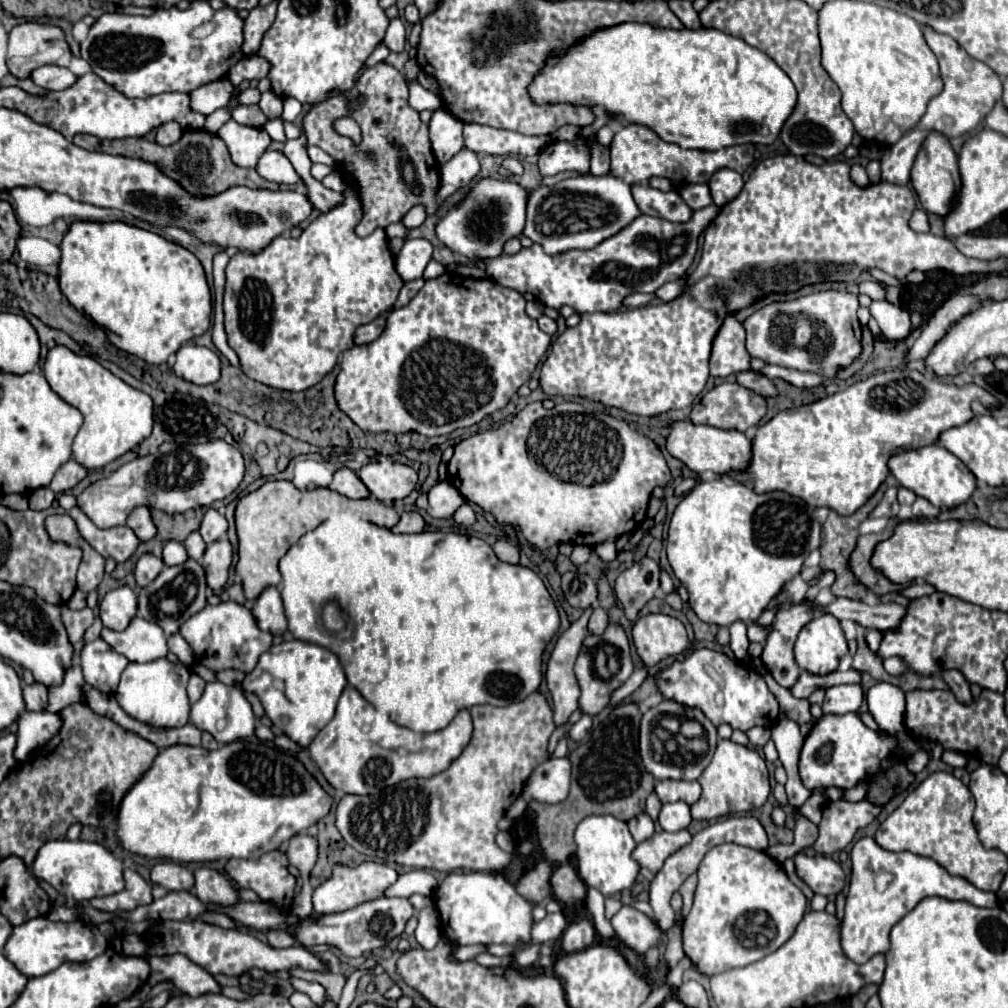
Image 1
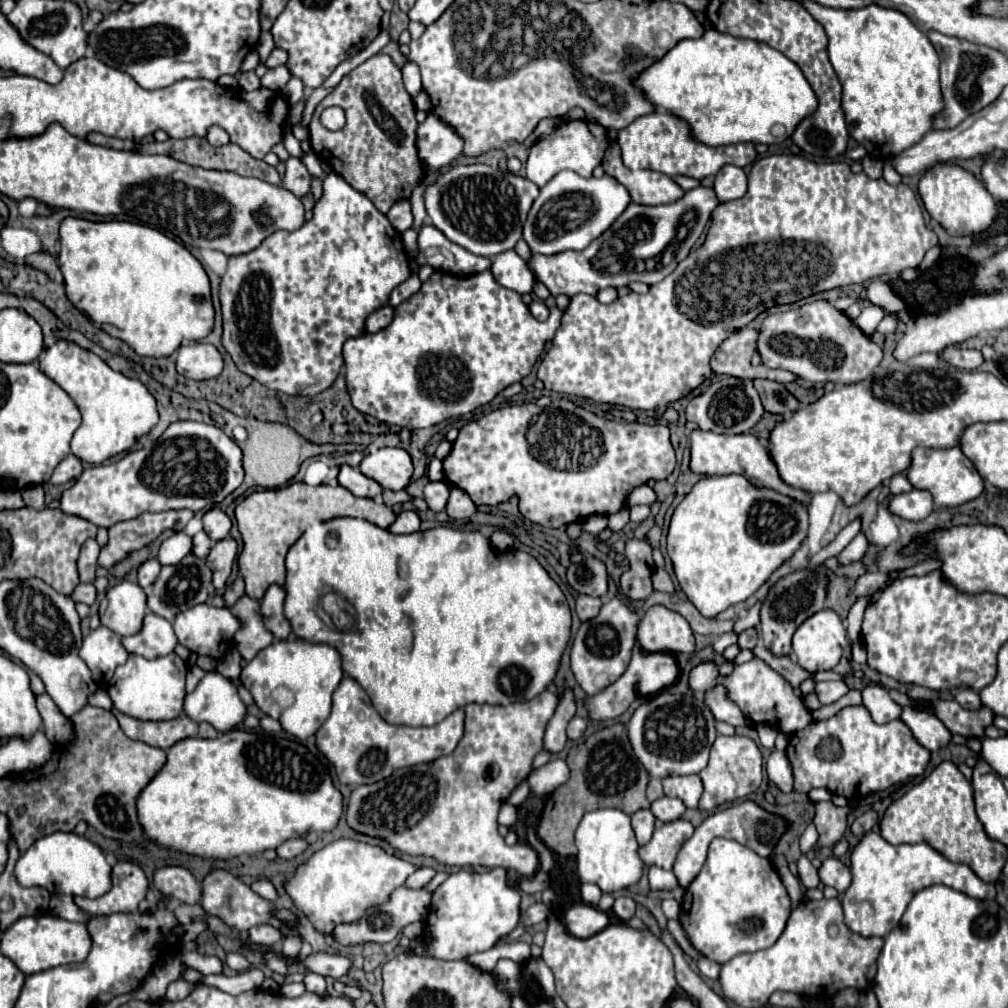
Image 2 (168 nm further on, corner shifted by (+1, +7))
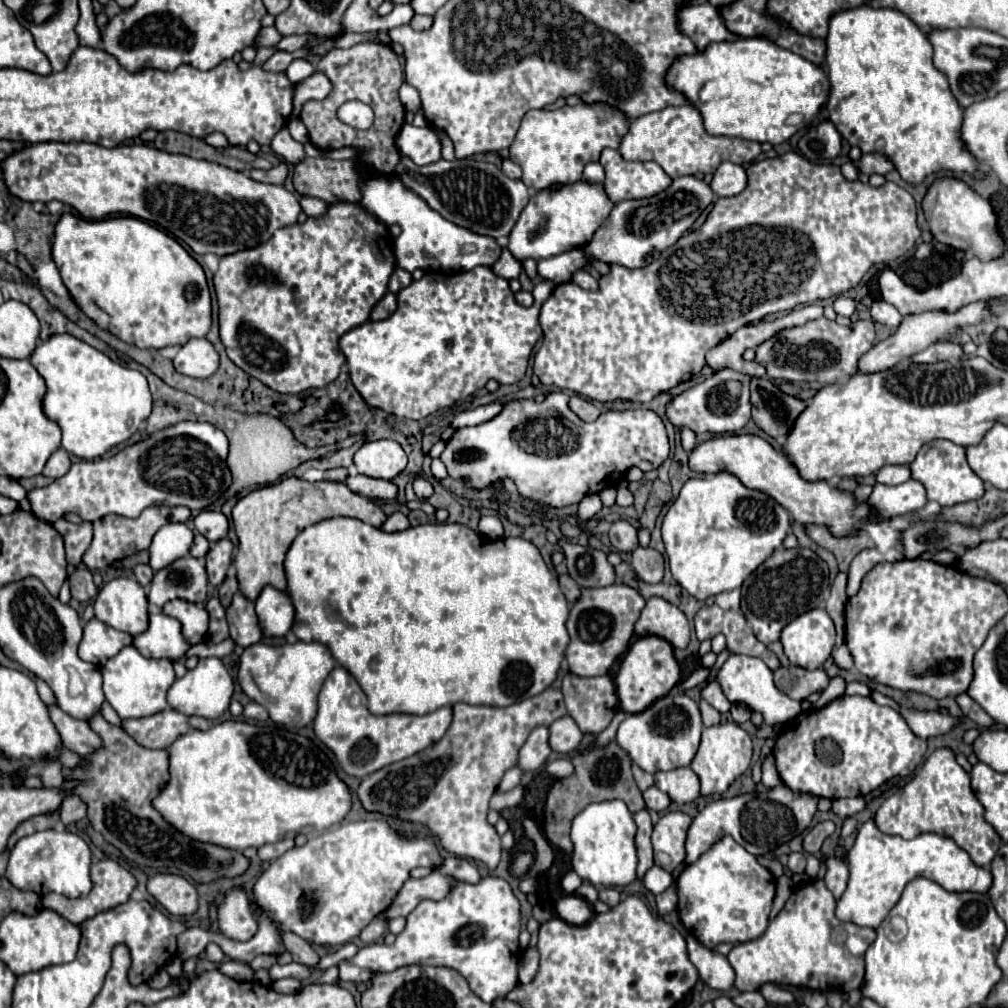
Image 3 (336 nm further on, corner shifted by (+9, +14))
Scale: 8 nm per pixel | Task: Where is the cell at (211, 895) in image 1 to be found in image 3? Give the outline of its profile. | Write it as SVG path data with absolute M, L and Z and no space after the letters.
M283 934L283 944L293 956L293 962L305 964L309 968L315 968L319 964L319 954L303 938L297 938L295 934Z

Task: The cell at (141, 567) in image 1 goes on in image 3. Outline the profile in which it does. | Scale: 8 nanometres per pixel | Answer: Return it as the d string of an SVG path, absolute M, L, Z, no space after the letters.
M139 564L139 566L135 566L135 578L137 578L137 582L141 584L141 586L147 586L147 584L151 584L151 580L153 580L153 570L147 566L147 564Z

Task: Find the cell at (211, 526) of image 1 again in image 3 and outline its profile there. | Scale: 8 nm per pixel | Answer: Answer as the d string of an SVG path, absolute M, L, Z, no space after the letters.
M203 510L199 512L199 516L195 516L195 530L199 534L203 534L211 544L215 544L217 540L227 536L229 530L229 522L225 518L223 512L215 512L215 510Z

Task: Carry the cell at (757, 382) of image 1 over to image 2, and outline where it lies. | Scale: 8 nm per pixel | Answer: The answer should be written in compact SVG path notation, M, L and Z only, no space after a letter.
M753 379L753 385L759 391L765 411L769 413L791 415L799 407L799 401L785 389L783 383L769 381L769 379Z

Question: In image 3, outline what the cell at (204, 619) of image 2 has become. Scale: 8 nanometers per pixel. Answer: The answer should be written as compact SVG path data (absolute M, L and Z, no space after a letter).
M171 600L161 608L161 612L171 618L177 618L183 624L183 634L189 644L199 644L207 640L209 614L205 608L185 600Z

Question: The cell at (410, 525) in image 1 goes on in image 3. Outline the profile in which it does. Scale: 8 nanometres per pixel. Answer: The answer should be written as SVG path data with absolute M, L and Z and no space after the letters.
M403 512L391 514L391 516L385 520L385 524L381 526L383 532L399 532L399 530L407 530L407 528L409 528L409 520L407 520L407 516L405 516Z

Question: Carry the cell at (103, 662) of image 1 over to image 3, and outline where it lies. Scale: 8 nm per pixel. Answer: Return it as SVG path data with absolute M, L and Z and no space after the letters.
M91 618L83 628L83 640L79 644L79 658L103 666L113 658L125 644L131 644L133 638L125 632L119 632L97 618Z

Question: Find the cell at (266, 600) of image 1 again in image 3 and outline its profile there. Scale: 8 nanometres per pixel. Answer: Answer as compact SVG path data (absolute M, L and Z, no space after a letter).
M267 586L259 594L255 600L255 610L259 616L259 628L269 638L285 636L295 622L295 608L291 598L273 586Z

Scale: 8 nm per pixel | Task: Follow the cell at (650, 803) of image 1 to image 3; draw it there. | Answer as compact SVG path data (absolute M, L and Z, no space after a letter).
M633 764L631 768L633 768L633 776L635 776L635 782L637 782L637 786L639 786L639 790L641 790L641 792L643 792L643 790L647 790L649 786L653 786L653 774L643 772L637 764Z

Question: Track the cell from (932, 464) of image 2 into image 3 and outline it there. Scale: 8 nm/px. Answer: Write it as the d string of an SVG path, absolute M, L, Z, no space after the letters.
M939 440L939 446L923 446L911 464L911 478L919 480L927 490L927 500L935 500L941 506L955 506L961 502L979 500L985 494L983 480L969 468L965 448L955 446L949 440Z

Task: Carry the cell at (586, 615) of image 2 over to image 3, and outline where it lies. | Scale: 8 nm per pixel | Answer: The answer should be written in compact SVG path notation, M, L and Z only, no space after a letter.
M561 574L559 576L559 586L561 586L561 592L565 594L565 598L569 600L569 602L575 602L577 598L579 598L579 586L577 586L577 582L573 582L573 578L569 576L569 574Z

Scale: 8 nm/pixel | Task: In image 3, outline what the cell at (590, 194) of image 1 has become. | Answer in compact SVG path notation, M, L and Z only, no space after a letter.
M575 182L575 184L565 184L557 192L539 190L529 200L527 208L521 212L521 218L513 226L507 250L519 262L523 262L527 258L541 260L573 248L583 248L591 242L595 230L605 222L613 206L615 204L609 202L609 198L605 198L605 190L601 190L601 184Z

